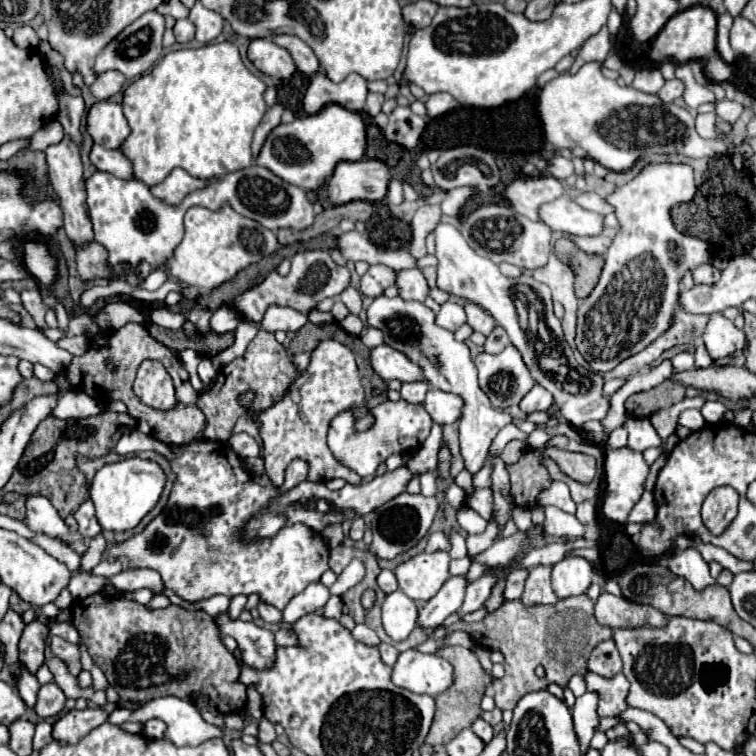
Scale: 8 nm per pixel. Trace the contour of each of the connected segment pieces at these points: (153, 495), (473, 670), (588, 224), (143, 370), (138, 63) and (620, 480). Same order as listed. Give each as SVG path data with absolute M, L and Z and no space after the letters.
M123 458L119 462L113 464L105 464L93 478L91 482L91 500L97 508L97 520L101 524L103 530L111 530L111 532L125 532L125 530L133 530L141 518L145 514L149 514L159 496L163 494L167 476L163 472L163 468L147 458Z
M443 646L437 650L439 656L443 656L445 660L449 660L457 672L457 682L453 682L453 686L435 698L437 702L437 710L435 710L435 718L431 724L431 730L425 738L427 744L431 744L433 748L445 746L449 740L453 740L463 728L471 728L473 720L477 720L481 716L481 698L485 694L485 686L491 682L491 676L487 676L475 656L473 650L463 648L463 646Z
M561 196L539 208L539 218L553 230L571 236L595 236L603 230L603 216L577 206L571 198Z
M145 360L141 364L133 390L141 402L157 410L171 408L177 402L173 392L173 382L165 372L163 364L157 360Z
M157 10L147 12L145 16L137 18L133 24L129 24L129 28L125 28L125 32L121 32L121 36L117 36L117 40L113 40L109 44L109 48L105 48L105 52L101 52L101 56L97 56L95 72L101 74L101 72L107 72L107 70L119 70L119 72L125 74L125 78L141 76L161 56L163 32L165 32L165 18Z
M629 448L621 450L609 450L605 456L605 496L601 504L601 512L605 518L623 524L631 512L631 508L637 504L637 500L643 494L643 484L647 480L649 466L643 462L643 456L639 452L629 452Z

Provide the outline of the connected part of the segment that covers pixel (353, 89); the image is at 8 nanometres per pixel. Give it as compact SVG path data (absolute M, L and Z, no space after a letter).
M321 70L313 76L305 92L303 108L307 114L317 114L329 104L339 104L347 110L361 112L365 106L365 98L367 98L367 82L361 76L349 74L343 82L335 84Z

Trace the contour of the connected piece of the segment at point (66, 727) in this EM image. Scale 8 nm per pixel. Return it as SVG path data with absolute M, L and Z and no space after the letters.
M85 708L85 710L69 710L57 722L53 722L53 740L59 744L75 744L85 738L93 728L101 726L107 720L107 712L103 708Z

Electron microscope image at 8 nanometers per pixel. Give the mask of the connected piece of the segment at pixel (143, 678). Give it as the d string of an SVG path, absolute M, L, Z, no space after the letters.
M97 592L79 602L79 614L73 600L71 622L123 702L141 706L161 696L191 700L193 692L205 692L223 714L239 714L245 708L247 688L239 682L239 660L225 648L213 618L205 612L187 612L173 604L149 610L135 600Z

